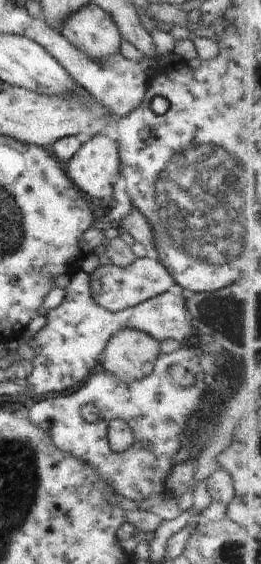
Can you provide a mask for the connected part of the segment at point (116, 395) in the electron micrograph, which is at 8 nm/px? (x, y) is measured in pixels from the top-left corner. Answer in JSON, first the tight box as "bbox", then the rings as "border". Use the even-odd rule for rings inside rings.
{"bbox":[24,346,209,503],"border":[[[185,346],[170,354],[160,354],[149,377],[129,383],[121,383],[107,371],[93,373],[74,393],[37,401],[24,410],[24,416],[47,433],[59,451],[89,463],[115,493],[141,503],[153,495],[167,493],[165,481],[174,466],[172,460],[186,440],[186,430],[209,383],[198,356],[198,351]],[[173,365],[185,367],[195,377],[195,383],[189,387],[175,385],[169,375]],[[88,404],[99,410],[99,418],[94,422],[86,421],[81,415],[82,408]],[[117,418],[125,421],[133,432],[133,444],[122,453],[112,451],[107,441],[107,425]]]}

